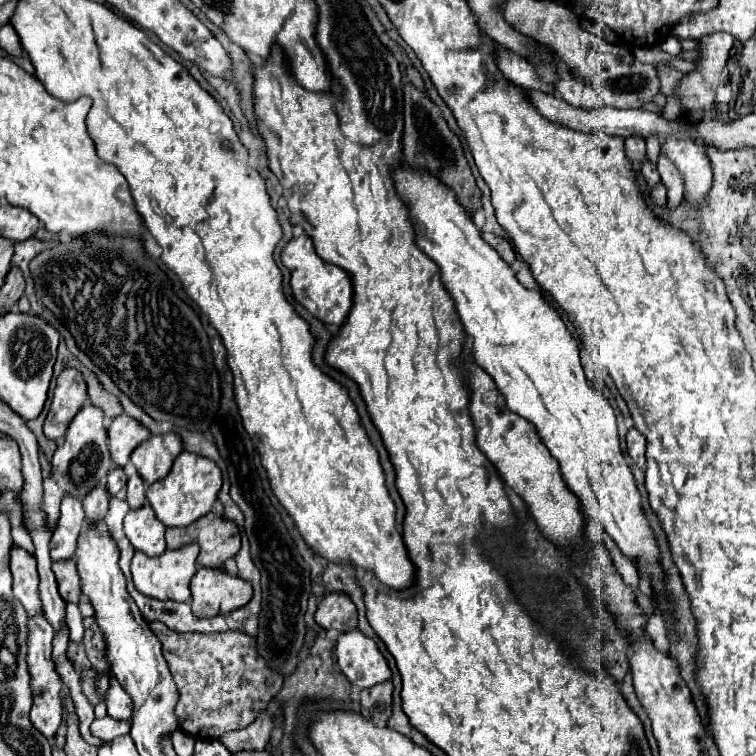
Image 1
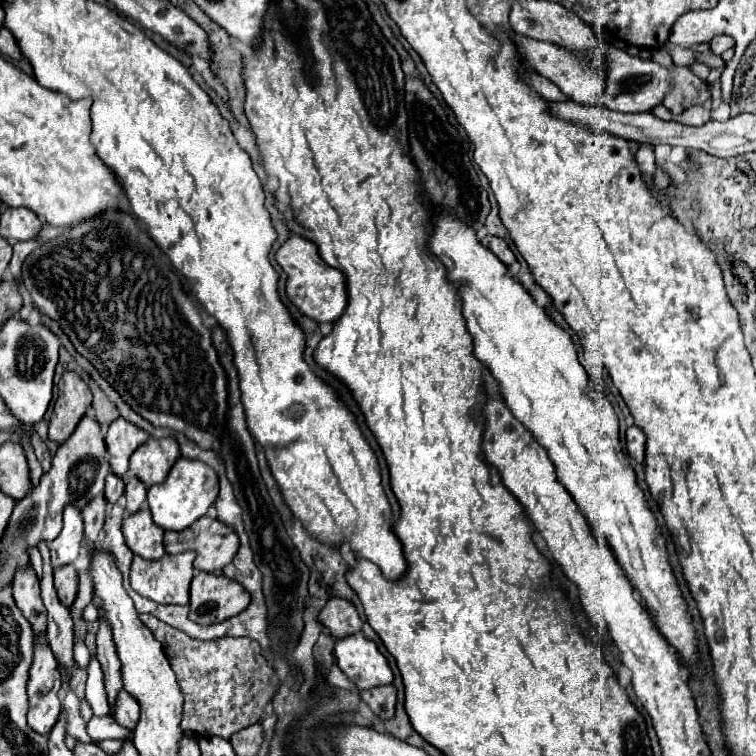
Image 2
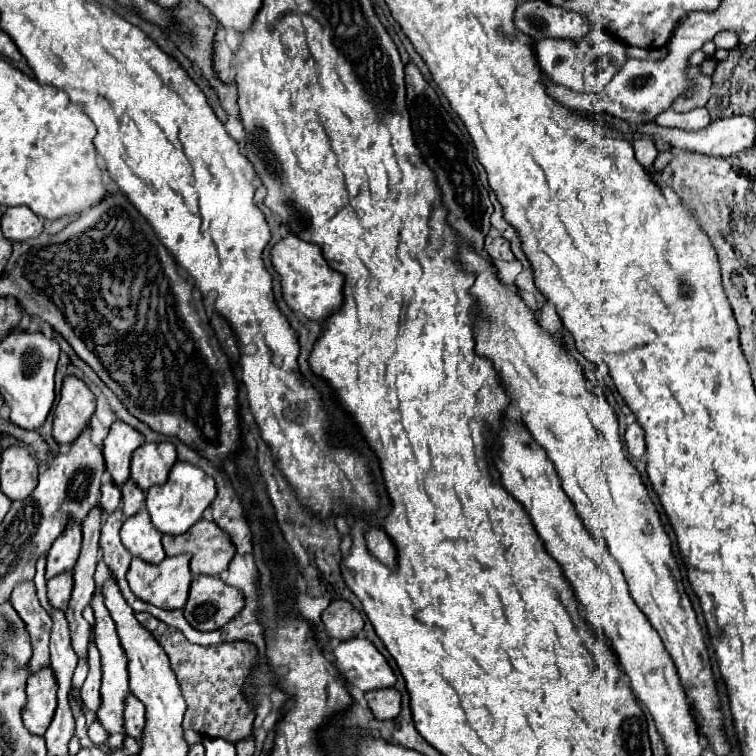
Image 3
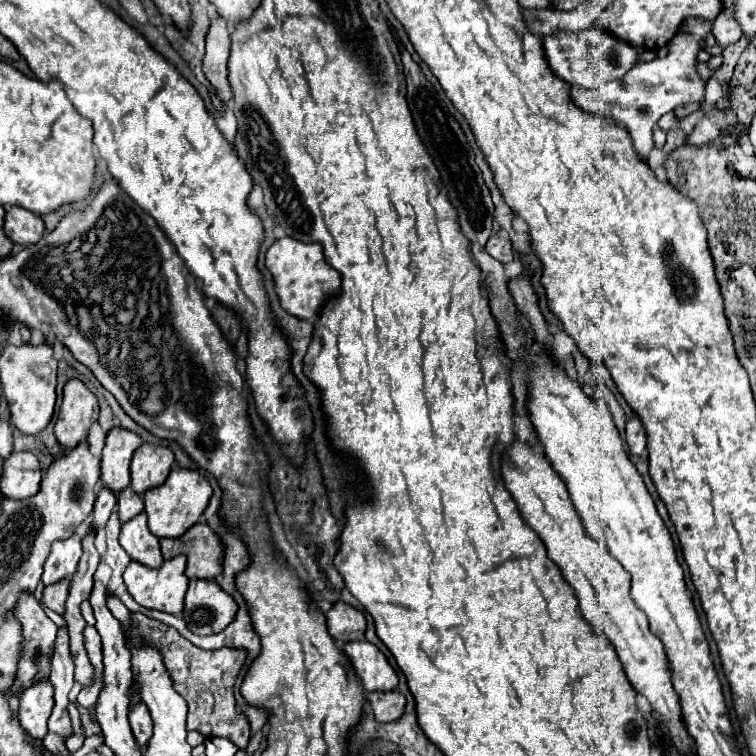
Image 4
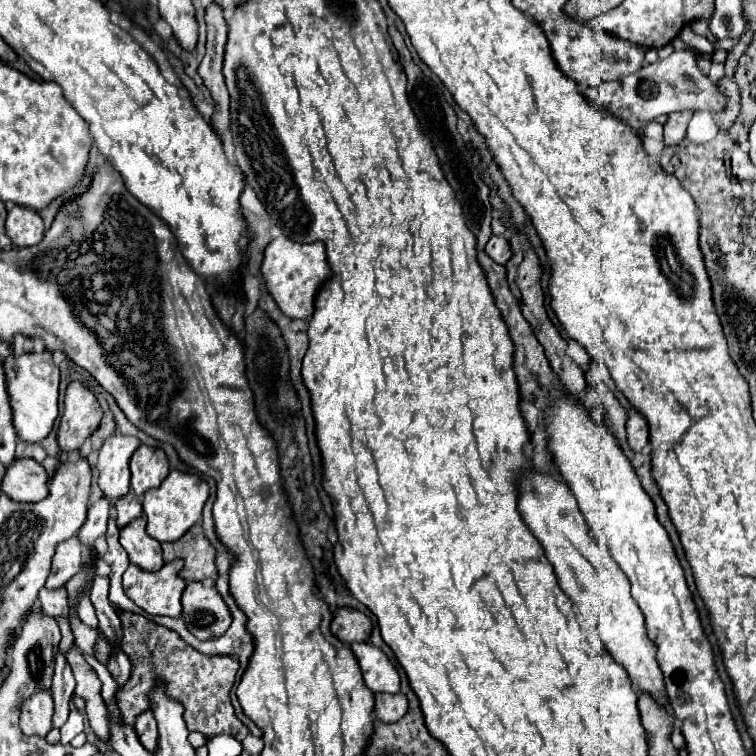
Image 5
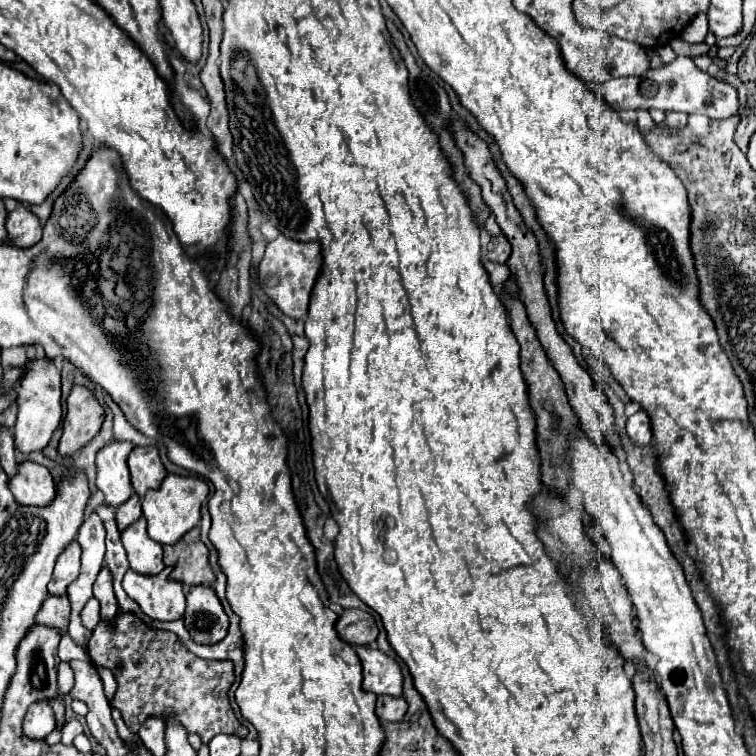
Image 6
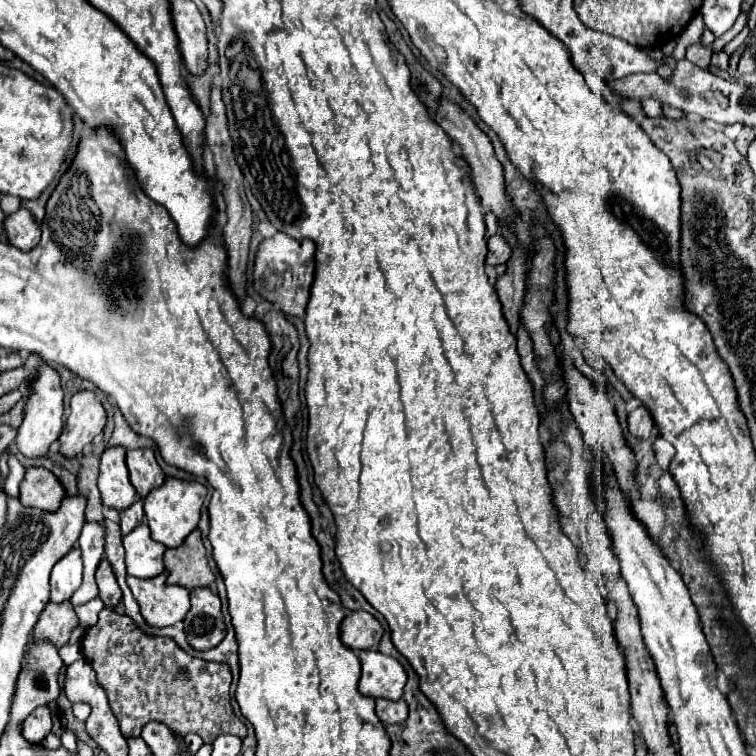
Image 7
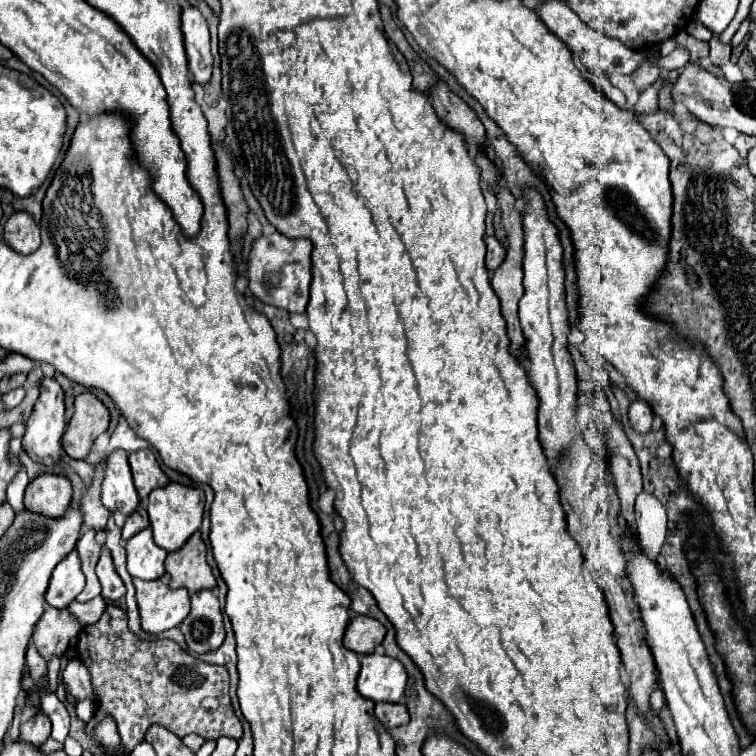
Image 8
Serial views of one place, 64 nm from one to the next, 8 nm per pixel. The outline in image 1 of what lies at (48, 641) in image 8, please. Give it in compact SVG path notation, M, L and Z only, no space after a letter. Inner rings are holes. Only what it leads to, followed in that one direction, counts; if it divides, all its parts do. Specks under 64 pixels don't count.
M74 560L52 562L52 570L54 570L56 580L58 580L60 596L66 602L78 602L80 600L80 578L78 578Z

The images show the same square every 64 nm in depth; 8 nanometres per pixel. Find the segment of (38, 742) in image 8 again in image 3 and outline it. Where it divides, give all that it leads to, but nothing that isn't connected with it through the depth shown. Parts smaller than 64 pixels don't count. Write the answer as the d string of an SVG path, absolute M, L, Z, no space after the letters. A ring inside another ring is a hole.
M40 668L38 672L30 674L28 678L28 702L22 712L24 726L38 736L44 736L50 716L54 716L54 708L58 704L56 700L56 680L54 680L54 670L52 668Z

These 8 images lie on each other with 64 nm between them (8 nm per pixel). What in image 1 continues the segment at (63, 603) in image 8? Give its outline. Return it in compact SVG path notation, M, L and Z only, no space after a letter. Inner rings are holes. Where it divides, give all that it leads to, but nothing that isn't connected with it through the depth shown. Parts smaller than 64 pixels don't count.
M66 496L60 506L60 518L54 526L54 536L50 542L50 556L52 560L66 560L74 558L76 550L76 538L84 524L84 512L82 502L74 496Z

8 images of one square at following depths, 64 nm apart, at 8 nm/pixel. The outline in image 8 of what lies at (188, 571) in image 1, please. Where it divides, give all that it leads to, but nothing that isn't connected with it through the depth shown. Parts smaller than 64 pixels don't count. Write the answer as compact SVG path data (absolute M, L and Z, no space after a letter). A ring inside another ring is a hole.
M164 574L158 580L138 580L134 578L136 600L140 608L142 628L146 632L158 634L178 626L190 612L190 594L186 588L170 588L170 576Z

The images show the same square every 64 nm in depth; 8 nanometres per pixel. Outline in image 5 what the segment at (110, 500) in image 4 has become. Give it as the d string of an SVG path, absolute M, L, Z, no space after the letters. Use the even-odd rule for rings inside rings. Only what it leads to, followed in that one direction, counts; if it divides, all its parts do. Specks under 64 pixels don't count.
M104 496L94 502L88 510L88 520L84 522L84 526L78 532L78 538L82 542L82 546L92 554L94 550L94 540L106 532L106 522L108 522L108 510L110 510L110 500L106 500Z

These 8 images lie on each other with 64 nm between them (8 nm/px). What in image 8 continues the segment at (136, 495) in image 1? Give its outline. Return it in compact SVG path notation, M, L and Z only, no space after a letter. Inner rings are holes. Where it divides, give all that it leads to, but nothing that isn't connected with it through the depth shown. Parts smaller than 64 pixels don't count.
M140 504L136 508L136 512L126 518L126 524L122 528L122 540L128 540L130 536L134 536L136 532L140 532L146 526L148 526L148 514L146 514L146 508Z

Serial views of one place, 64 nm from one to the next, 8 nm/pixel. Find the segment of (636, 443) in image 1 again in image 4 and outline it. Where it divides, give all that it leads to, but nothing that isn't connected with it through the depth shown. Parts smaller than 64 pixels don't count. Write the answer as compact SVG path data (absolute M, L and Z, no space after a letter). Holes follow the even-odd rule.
M632 418L626 424L626 444L634 456L640 456L646 450L646 434L638 418Z

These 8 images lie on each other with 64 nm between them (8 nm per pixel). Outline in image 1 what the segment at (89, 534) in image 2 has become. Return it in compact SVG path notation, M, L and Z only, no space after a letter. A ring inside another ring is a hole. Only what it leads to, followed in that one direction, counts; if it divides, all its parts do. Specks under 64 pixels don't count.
M98 486L94 488L94 492L88 492L88 496L84 496L82 504L84 504L84 510L86 510L86 518L96 522L96 520L102 520L108 512L108 492L104 486Z

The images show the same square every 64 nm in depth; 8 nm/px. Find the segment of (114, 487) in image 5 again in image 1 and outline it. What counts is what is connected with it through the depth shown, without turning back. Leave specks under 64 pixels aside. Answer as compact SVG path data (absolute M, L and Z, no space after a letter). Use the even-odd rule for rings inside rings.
M120 414L108 426L110 454L118 466L126 466L132 450L150 438L150 430L128 414Z

